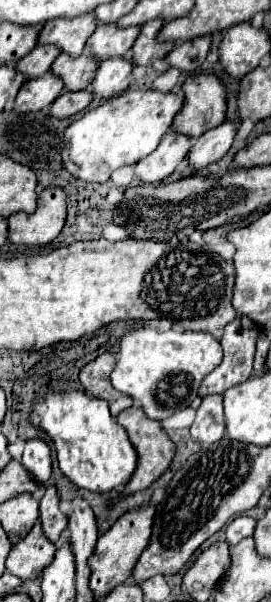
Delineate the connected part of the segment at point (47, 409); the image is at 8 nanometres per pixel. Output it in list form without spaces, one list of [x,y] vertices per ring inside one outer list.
[[[49,392],[31,404],[29,422],[51,436],[61,472],[75,484],[91,492],[109,492],[127,484],[137,466],[137,452],[125,430],[109,414],[105,400],[85,392]]]

